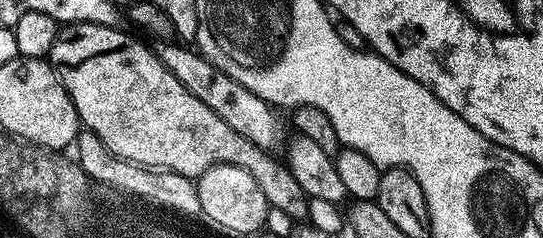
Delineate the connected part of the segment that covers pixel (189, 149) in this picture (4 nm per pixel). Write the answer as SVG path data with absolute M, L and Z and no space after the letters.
M72 23L63 26L58 33L58 40L48 56L62 83L70 92L70 99L78 111L81 126L92 130L104 141L104 145L113 155L127 159L129 163L140 163L151 169L169 169L197 180L199 175L218 163L236 165L244 169L260 185L267 204L290 219L305 220L309 213L310 199L300 189L296 177L292 177L290 168L281 158L273 159L271 152L258 147L248 137L236 133L204 101L200 101L157 59L149 46L145 47L138 39L125 35L118 27L105 27L95 23Z

